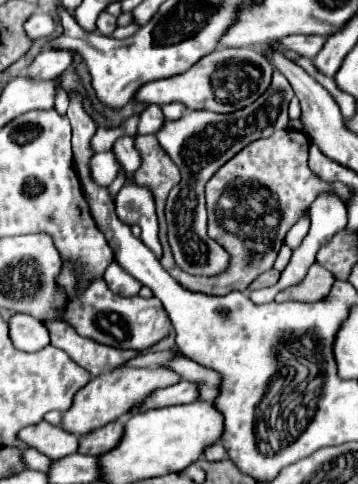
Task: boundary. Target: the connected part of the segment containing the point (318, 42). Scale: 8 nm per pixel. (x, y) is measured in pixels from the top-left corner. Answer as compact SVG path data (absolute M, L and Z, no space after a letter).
M288 35L288 37L280 39L280 43L286 49L292 49L292 51L300 53L302 57L314 59L316 53L324 47L326 37L322 37L322 35Z

